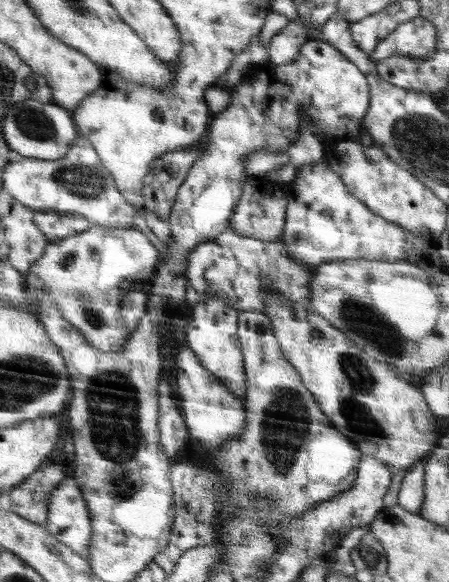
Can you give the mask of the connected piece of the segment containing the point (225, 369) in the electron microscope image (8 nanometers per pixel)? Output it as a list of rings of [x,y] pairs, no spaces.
[[[213,299],[200,301],[192,307],[187,324],[187,345],[193,349],[203,367],[223,379],[224,385],[239,399],[246,395],[245,366],[239,340],[237,339],[238,312],[227,303]]]

